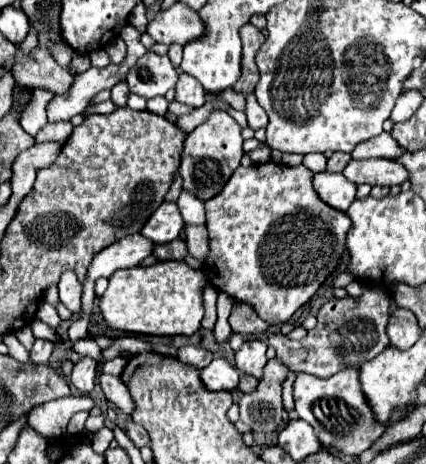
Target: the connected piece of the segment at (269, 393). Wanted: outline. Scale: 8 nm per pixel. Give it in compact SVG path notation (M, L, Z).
M277 358L269 360L263 370L263 380L251 394L243 394L239 400L241 420L253 432L273 432L281 426L281 384L289 374L287 366Z

